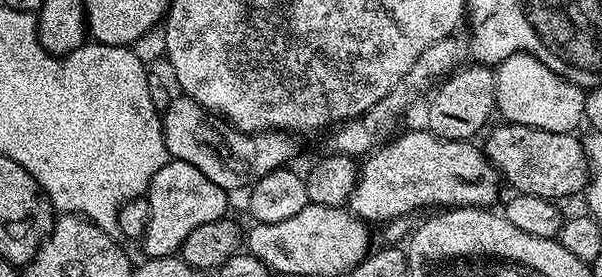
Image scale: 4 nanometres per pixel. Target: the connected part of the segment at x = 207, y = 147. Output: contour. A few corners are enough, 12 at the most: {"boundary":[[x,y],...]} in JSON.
{"boundary":[[182,95],[162,114],[176,161],[246,190],[299,153],[282,131],[222,133]]}

